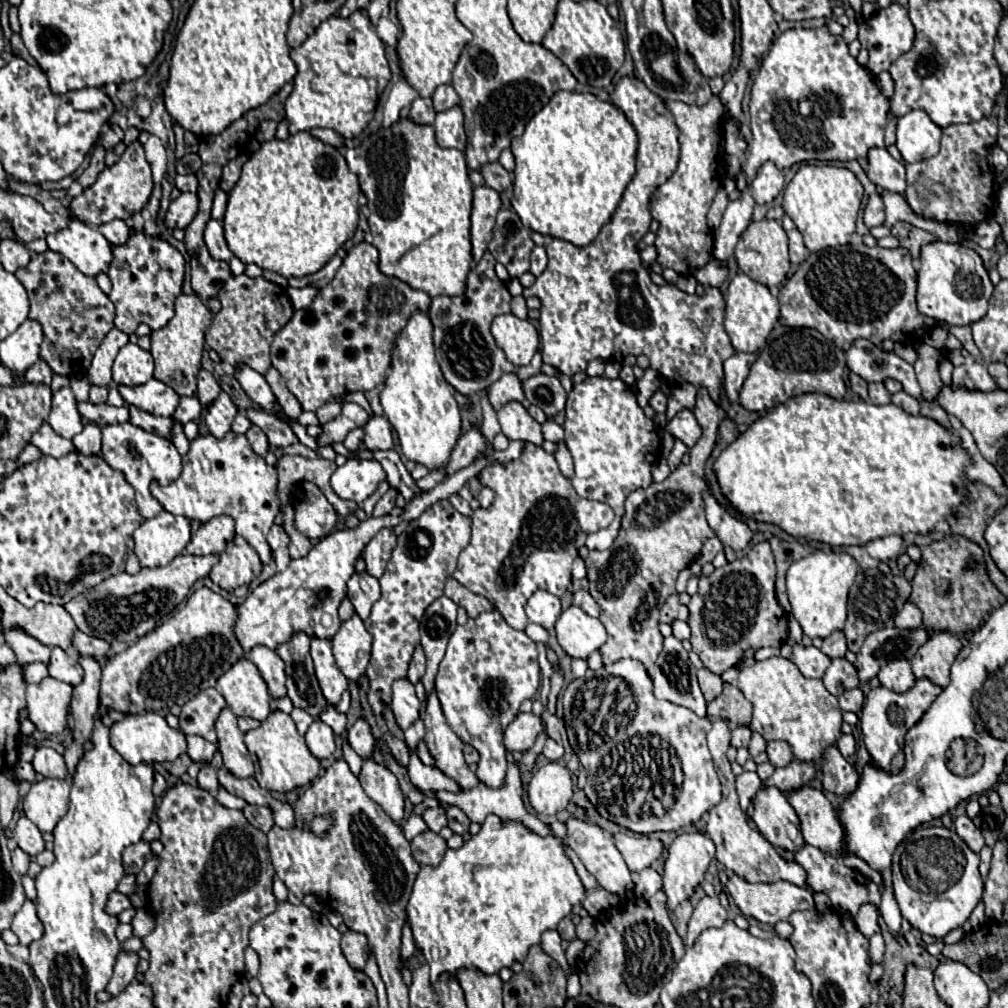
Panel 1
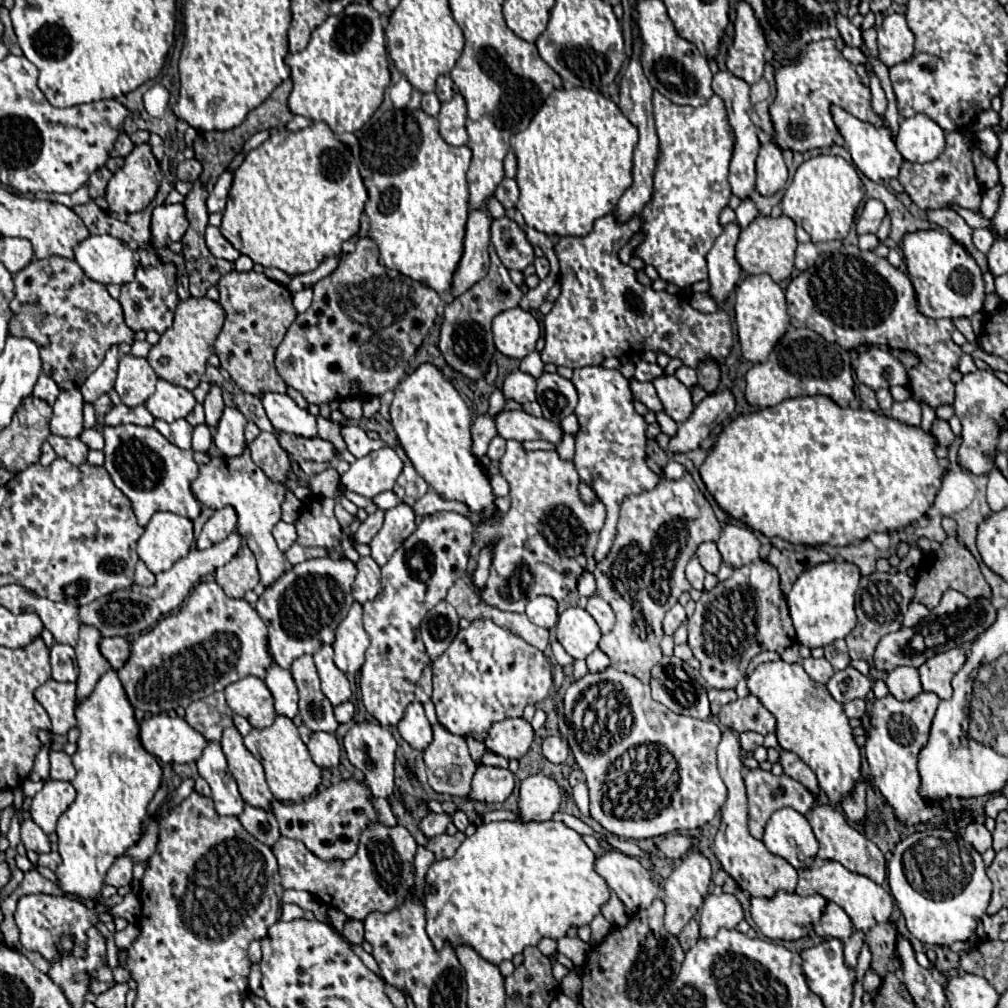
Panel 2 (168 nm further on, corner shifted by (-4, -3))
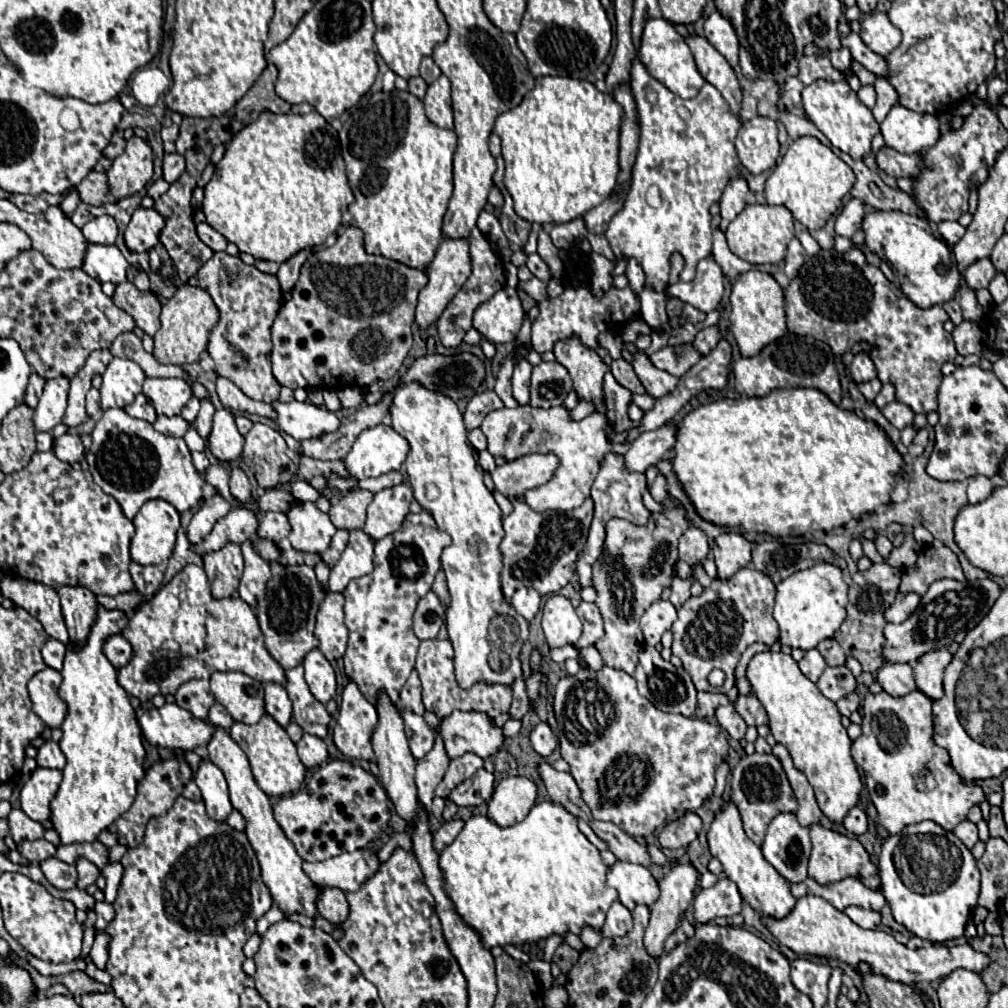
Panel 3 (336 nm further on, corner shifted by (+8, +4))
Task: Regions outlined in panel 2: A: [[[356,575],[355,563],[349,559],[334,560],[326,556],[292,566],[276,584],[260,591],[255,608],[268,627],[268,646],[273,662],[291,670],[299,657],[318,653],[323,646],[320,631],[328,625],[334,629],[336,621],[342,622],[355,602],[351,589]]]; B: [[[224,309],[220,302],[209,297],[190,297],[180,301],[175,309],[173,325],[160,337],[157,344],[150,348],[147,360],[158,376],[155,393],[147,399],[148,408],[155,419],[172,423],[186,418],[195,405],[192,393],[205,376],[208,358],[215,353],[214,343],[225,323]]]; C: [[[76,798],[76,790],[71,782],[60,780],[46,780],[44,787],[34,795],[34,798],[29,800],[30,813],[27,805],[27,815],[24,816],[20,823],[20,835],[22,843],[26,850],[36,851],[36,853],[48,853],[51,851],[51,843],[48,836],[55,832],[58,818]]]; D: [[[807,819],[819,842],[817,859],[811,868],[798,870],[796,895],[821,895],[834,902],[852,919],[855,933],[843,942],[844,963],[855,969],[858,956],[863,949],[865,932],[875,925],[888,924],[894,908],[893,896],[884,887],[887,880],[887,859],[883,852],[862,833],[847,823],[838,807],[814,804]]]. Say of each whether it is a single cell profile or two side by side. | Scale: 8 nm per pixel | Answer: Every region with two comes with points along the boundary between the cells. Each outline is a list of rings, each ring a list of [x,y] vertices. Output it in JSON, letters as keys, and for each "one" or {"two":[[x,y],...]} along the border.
{"A":"one","B":{"two":[[158,378],[161,377],[173,384],[184,386],[191,391]]},"C":{"two":[[27,816],[38,825],[48,835]]},"D":{"two":[[817,858],[835,860],[849,870],[863,874],[883,886]]}}

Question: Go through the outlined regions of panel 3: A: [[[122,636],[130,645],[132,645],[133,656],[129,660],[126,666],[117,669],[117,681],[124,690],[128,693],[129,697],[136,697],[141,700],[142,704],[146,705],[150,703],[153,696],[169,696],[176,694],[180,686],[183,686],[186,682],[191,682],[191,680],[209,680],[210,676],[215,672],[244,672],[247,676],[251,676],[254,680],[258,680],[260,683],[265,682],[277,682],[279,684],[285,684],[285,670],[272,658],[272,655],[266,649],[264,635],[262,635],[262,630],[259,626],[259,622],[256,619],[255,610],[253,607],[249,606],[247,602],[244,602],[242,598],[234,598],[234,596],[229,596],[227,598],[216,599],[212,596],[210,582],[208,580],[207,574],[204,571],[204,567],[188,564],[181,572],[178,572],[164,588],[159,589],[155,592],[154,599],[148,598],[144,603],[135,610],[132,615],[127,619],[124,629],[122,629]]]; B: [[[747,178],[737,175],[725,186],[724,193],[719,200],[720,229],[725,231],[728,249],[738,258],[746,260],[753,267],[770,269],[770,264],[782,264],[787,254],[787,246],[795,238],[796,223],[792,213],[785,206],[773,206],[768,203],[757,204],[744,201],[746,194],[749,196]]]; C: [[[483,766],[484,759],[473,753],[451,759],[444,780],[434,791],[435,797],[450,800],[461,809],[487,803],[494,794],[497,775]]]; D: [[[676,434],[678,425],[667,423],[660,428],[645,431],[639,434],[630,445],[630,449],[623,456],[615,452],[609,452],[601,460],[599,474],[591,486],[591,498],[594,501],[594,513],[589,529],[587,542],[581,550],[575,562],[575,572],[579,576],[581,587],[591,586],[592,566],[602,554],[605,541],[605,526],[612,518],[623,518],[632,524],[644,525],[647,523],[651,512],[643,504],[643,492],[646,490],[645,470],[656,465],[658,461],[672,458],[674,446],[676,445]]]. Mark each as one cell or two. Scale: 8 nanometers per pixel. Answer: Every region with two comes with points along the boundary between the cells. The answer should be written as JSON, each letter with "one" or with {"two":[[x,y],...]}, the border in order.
{"A":"one","B":{"two":[[748,202],[729,222],[725,231]]},"C":{"two":[[482,767],[470,777],[462,780],[446,796],[447,798]]},"D":{"two":[[624,456],[624,464],[629,469],[643,473]]}}

